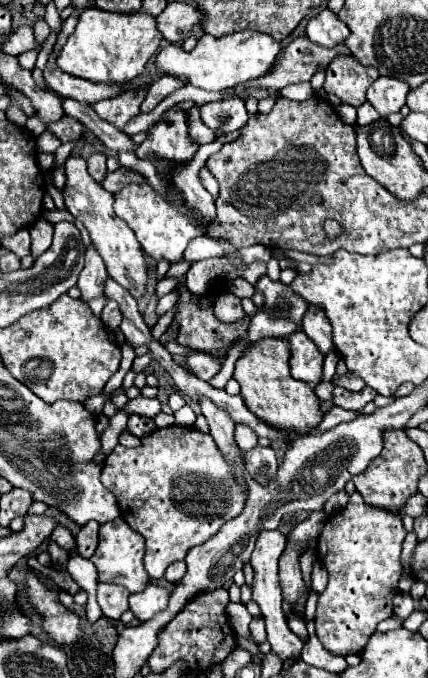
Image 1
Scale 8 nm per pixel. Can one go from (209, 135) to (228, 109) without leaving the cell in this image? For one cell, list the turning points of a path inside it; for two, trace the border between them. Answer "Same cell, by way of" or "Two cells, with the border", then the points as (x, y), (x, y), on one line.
Two cells, with the border (199, 107), (199, 116), (201, 122), (205, 126), (211, 128), (211, 130), (216, 131)

